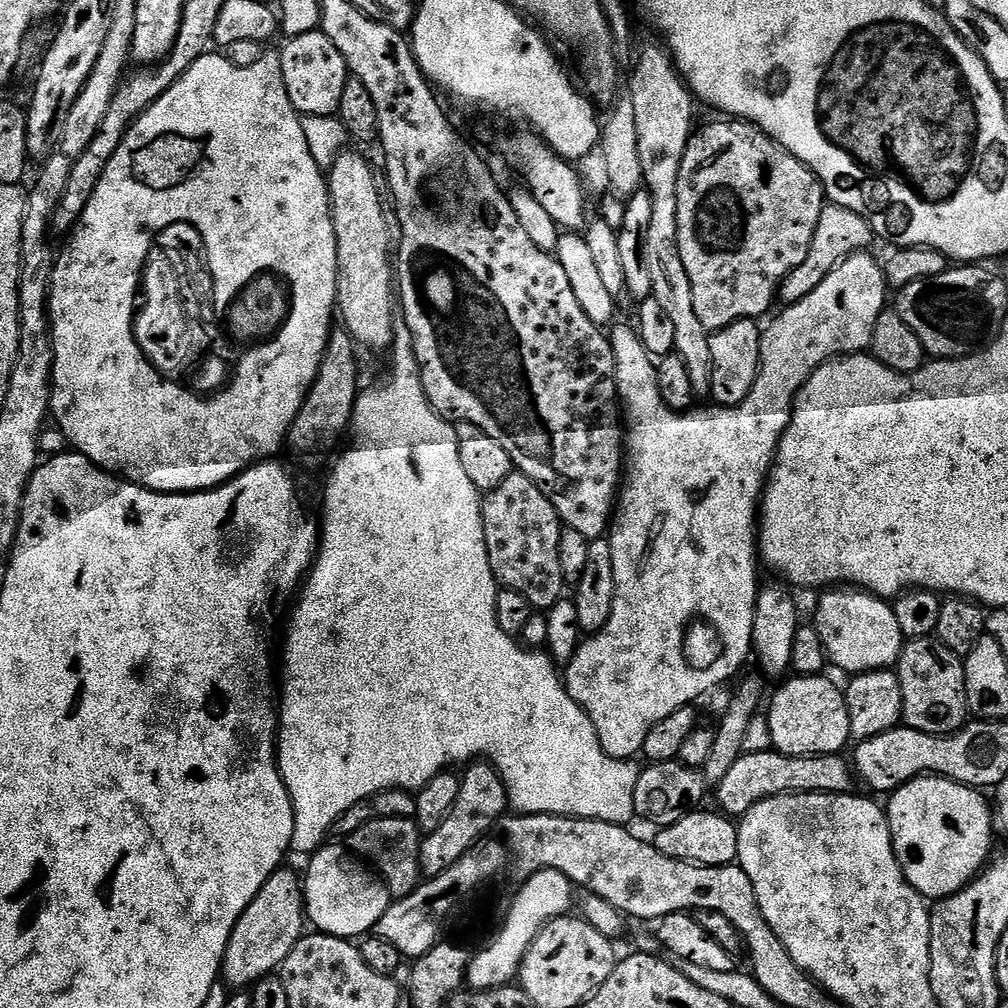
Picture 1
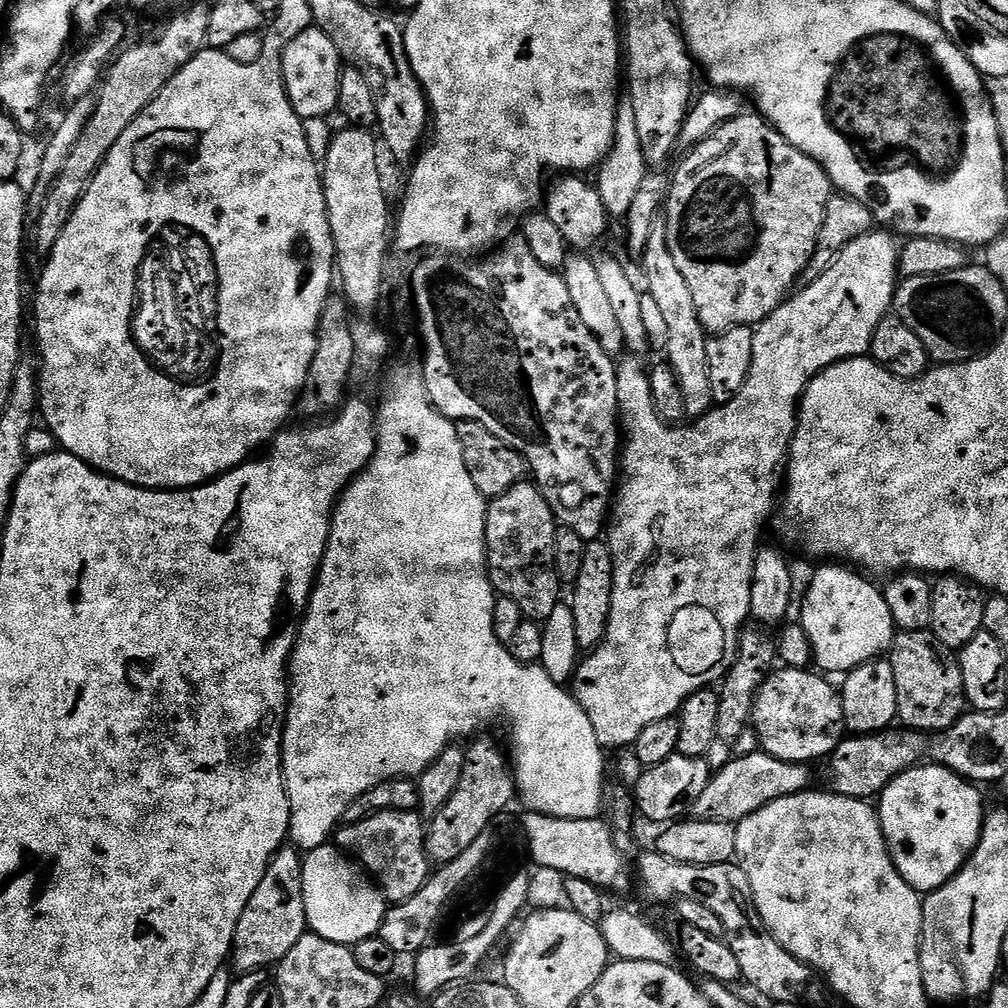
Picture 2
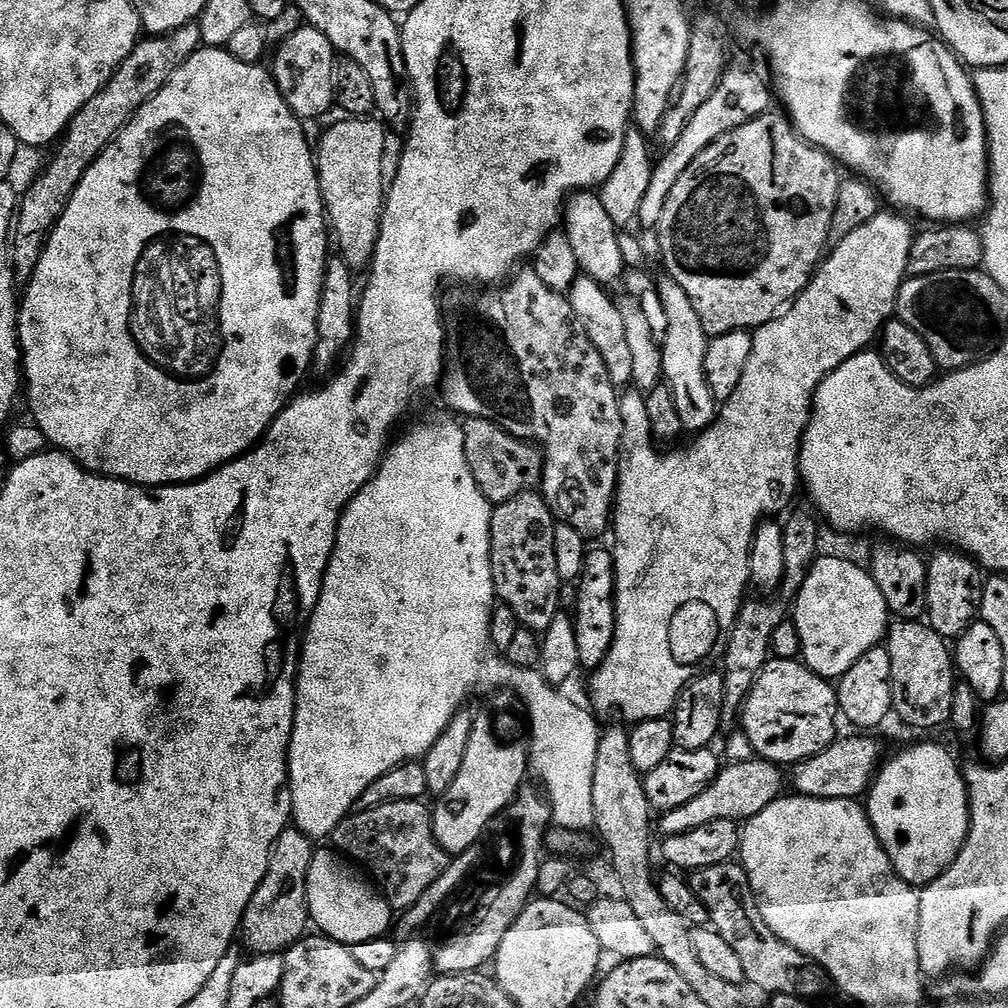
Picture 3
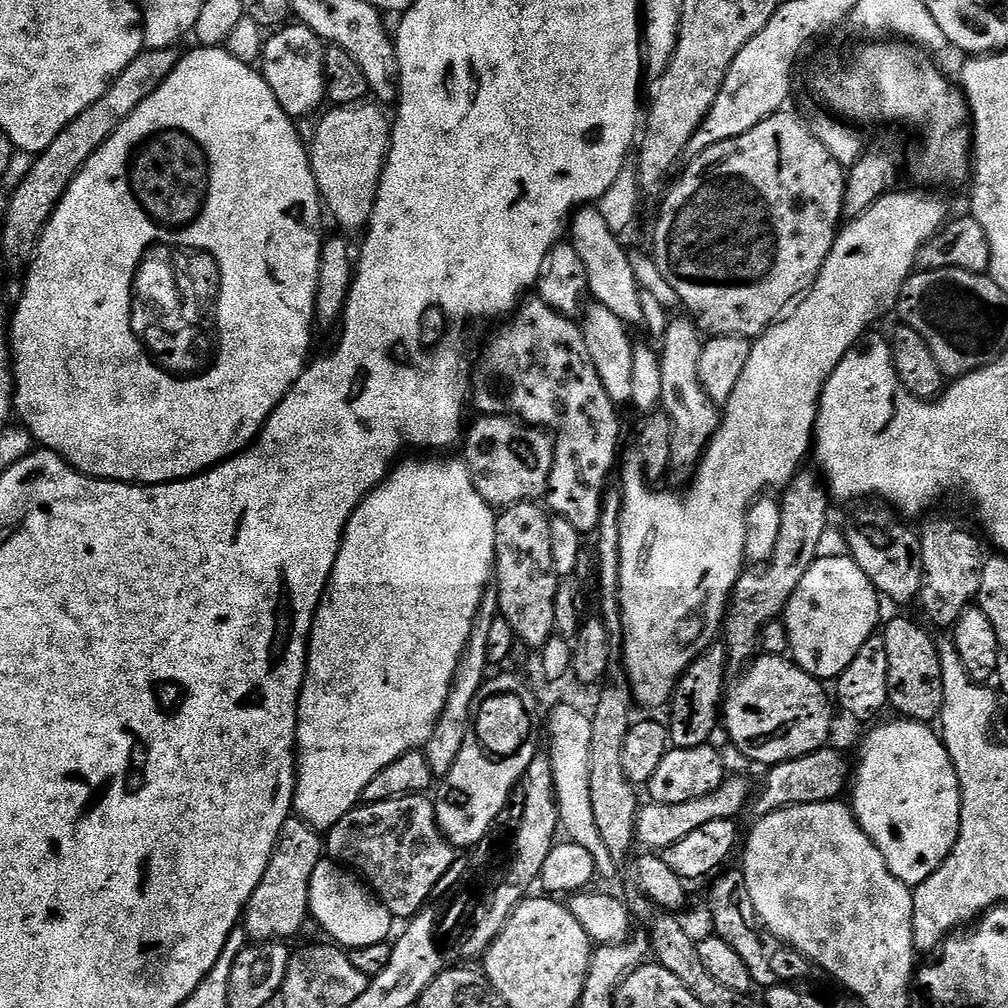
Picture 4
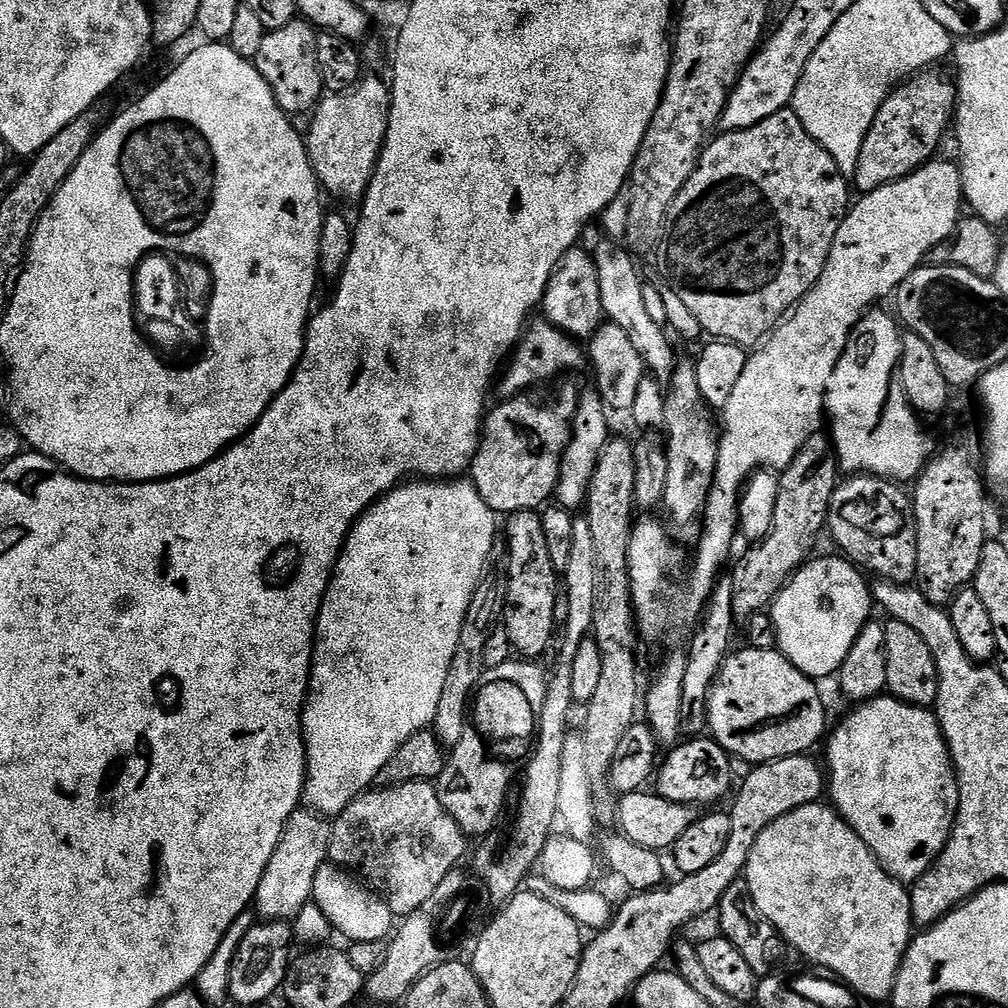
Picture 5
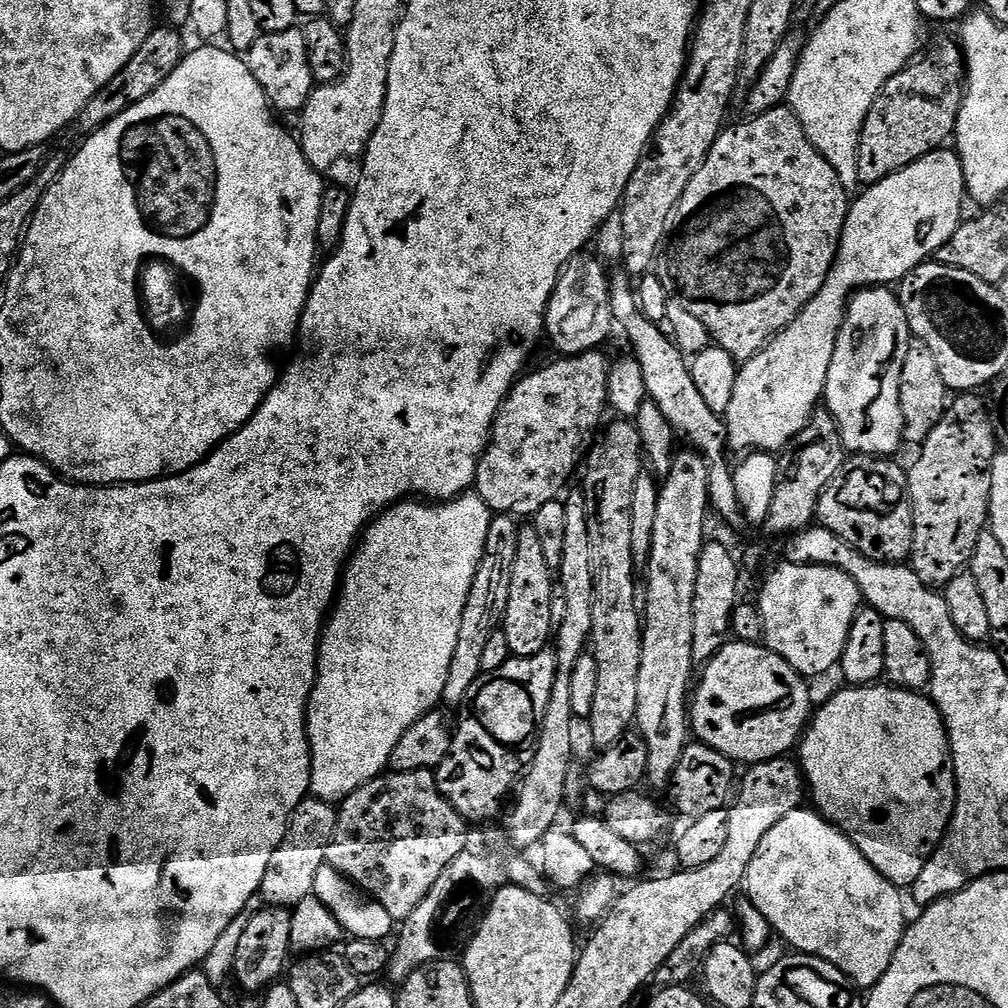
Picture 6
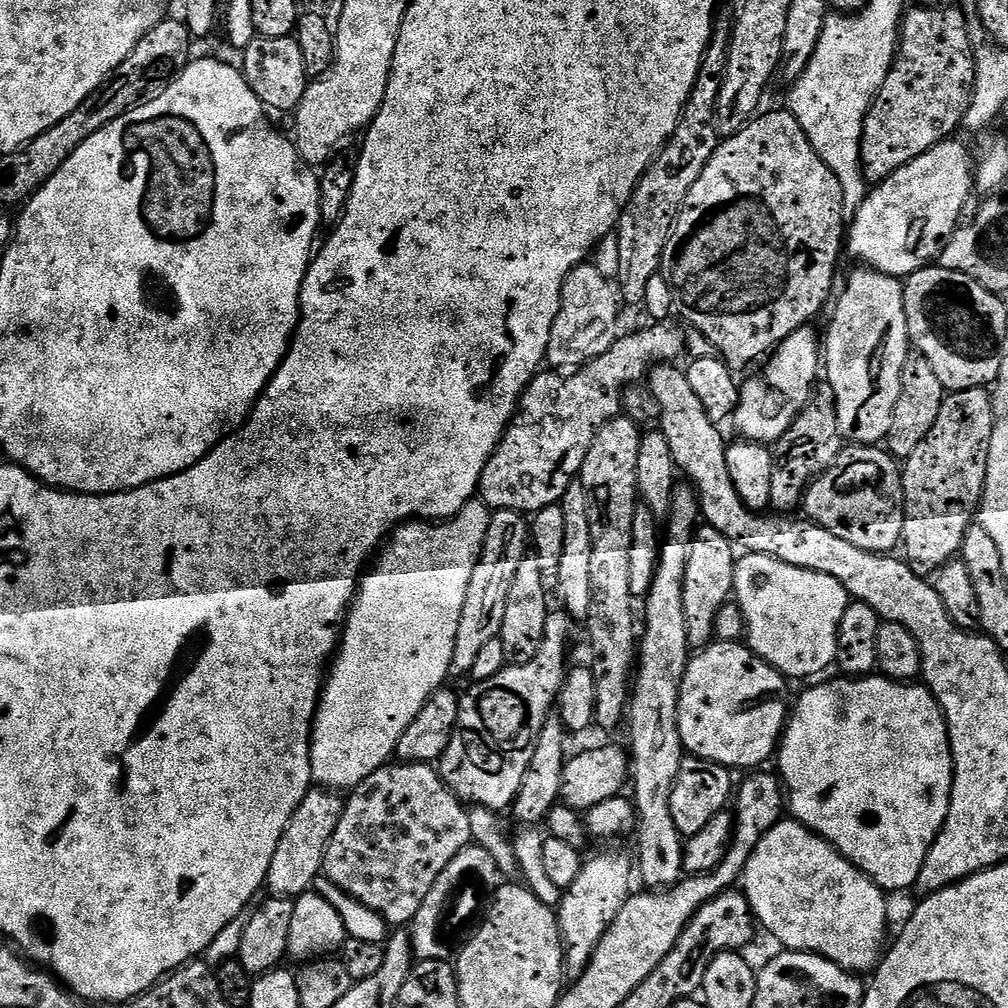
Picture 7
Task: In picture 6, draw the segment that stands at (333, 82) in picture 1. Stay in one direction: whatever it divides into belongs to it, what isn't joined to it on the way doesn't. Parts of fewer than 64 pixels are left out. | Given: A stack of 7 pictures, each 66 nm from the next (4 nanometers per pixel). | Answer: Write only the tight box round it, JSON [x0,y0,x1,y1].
[246,27,314,113]

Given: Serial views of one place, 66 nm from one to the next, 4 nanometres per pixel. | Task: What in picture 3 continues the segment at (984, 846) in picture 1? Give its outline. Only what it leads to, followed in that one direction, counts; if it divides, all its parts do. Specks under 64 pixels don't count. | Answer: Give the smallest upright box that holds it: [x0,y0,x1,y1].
[866,744,970,886]

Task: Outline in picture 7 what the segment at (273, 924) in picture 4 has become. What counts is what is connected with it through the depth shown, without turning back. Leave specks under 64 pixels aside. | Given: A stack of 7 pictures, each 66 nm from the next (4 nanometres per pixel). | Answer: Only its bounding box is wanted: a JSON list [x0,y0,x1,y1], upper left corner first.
[266,786,344,896]

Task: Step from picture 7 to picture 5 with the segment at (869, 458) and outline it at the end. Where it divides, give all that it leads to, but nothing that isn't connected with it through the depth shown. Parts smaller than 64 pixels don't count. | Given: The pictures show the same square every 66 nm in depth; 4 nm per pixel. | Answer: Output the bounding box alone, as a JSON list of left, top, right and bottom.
[826,474,918,585]

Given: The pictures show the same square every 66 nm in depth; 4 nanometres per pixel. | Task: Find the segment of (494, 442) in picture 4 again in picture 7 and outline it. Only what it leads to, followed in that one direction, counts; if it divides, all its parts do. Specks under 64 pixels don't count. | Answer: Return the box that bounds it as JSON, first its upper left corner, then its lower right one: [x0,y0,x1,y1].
[478,322,685,514]

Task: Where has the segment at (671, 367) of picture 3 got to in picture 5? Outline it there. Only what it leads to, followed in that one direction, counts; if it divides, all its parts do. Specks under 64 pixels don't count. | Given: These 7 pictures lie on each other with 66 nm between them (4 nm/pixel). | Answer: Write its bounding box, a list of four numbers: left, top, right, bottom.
[662,359,718,541]

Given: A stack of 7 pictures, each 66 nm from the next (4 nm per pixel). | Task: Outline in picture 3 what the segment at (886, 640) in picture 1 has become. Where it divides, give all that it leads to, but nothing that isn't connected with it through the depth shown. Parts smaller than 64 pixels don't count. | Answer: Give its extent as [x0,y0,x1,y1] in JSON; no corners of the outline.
[794,555,890,682]

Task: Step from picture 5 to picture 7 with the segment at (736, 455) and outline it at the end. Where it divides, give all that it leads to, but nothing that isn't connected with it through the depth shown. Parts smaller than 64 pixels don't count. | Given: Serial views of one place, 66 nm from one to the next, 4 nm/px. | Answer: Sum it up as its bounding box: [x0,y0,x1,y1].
[734,138,974,445]

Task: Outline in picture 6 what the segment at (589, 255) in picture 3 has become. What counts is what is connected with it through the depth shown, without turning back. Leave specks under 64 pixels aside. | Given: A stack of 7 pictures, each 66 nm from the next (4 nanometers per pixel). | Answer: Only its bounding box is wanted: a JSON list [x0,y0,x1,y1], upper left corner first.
[608,275,745,525]

